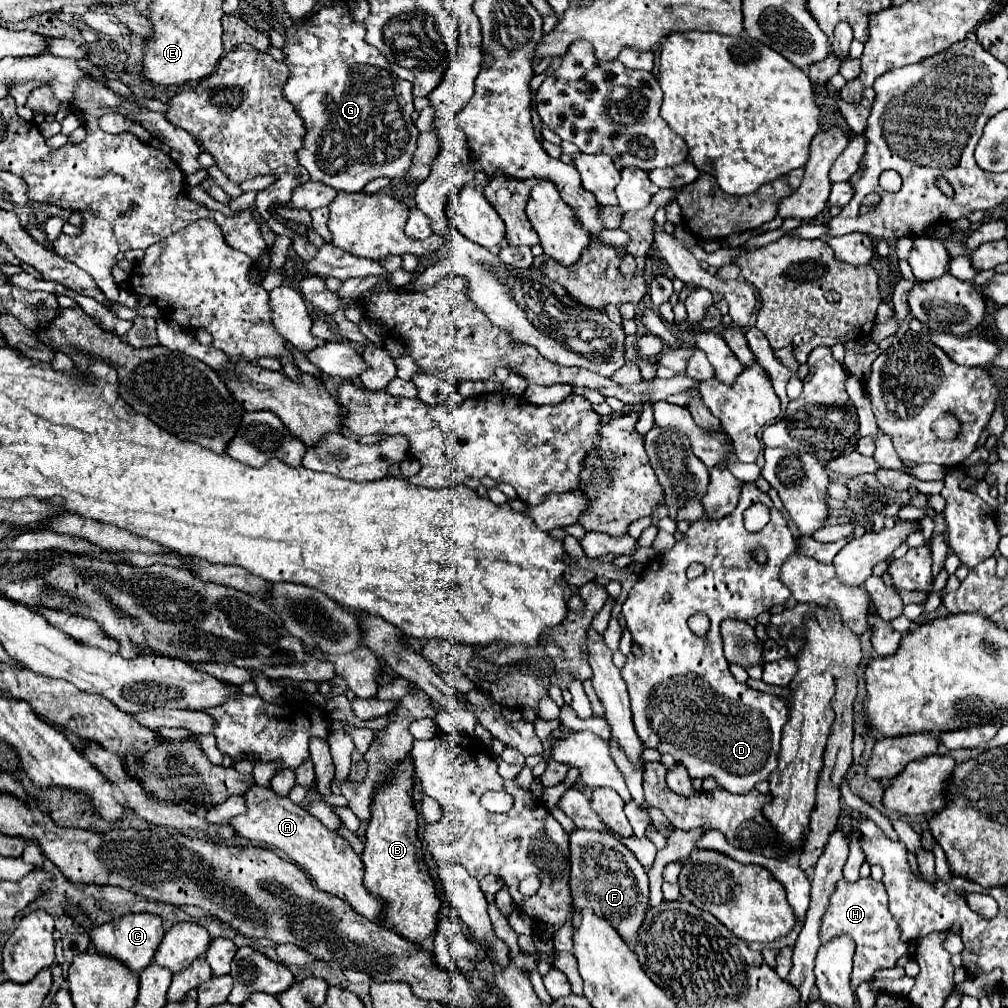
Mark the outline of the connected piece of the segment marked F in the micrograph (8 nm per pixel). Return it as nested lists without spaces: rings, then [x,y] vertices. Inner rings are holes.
[[[576,829],[570,835],[570,889],[574,899],[574,917],[572,927],[580,925],[580,909],[584,905],[592,905],[592,911],[598,917],[604,917],[628,943],[630,949],[636,945],[636,933],[640,925],[644,923],[644,917],[648,913],[648,875],[640,861],[636,861],[636,855],[614,835],[608,835],[606,831],[594,831],[594,829]]]

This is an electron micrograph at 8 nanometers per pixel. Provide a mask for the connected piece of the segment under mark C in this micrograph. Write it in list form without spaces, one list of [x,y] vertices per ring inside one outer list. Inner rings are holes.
[[[150,913],[122,915],[118,919],[104,923],[104,925],[98,925],[90,931],[90,939],[92,939],[98,953],[108,955],[108,957],[116,957],[118,961],[128,965],[132,971],[142,971],[146,965],[152,963],[152,957],[162,941],[162,937],[164,937],[162,919],[158,915],[150,915]]]

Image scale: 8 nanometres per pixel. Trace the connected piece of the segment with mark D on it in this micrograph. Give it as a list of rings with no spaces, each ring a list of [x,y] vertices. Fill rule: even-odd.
[[[744,483],[736,509],[728,517],[716,521],[692,523],[684,537],[676,541],[676,545],[670,551],[654,557],[642,569],[640,579],[634,583],[634,587],[628,593],[628,599],[622,605],[626,629],[632,633],[634,643],[638,643],[644,651],[642,657],[628,655],[628,661],[622,667],[622,677],[628,685],[634,727],[638,737],[646,747],[654,747],[660,753],[670,753],[678,763],[684,763],[690,777],[712,777],[722,789],[736,795],[750,793],[756,783],[766,781],[770,773],[776,769],[782,727],[790,717],[790,707],[784,697],[760,693],[748,685],[738,683],[732,677],[728,661],[722,653],[720,623],[728,617],[748,621],[750,617],[758,617],[760,613],[770,611],[774,605],[784,605],[792,597],[792,593],[780,581],[780,563],[784,563],[796,549],[798,543],[792,537],[782,513],[772,505],[770,497],[762,493],[754,483]],[[754,503],[764,503],[770,509],[770,523],[758,533],[746,531],[742,517],[744,511]],[[758,545],[768,551],[768,561],[764,565],[756,563],[750,557],[750,553]],[[694,561],[702,563],[706,571],[696,579],[688,579],[686,569]],[[664,593],[672,595],[670,603],[664,601]],[[694,613],[704,613],[710,619],[708,637],[696,637],[688,629],[686,621]]]

